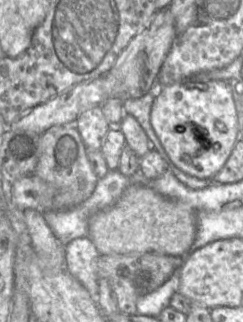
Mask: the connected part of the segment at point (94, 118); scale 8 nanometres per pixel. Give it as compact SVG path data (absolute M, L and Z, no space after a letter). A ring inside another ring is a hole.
M101 106L83 112L77 118L75 126L86 147L94 150L101 149L105 136L111 128Z

